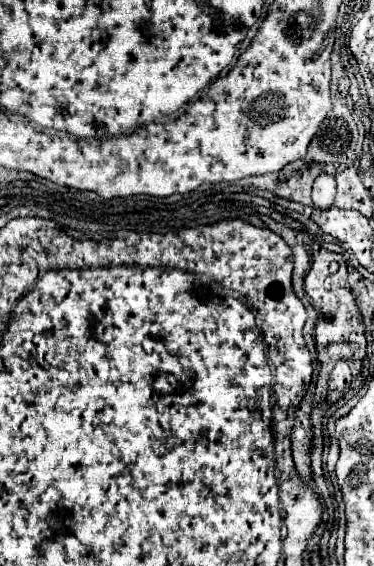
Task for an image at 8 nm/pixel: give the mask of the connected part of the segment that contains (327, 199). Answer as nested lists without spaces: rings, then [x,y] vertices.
[[[321,174],[313,184],[313,206],[319,210],[331,208],[335,200],[335,180],[329,174]]]

